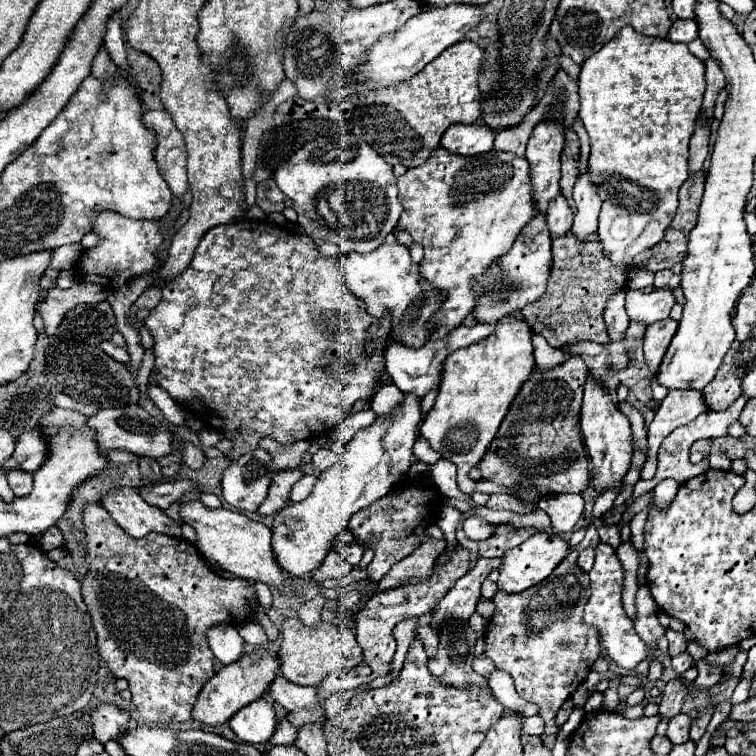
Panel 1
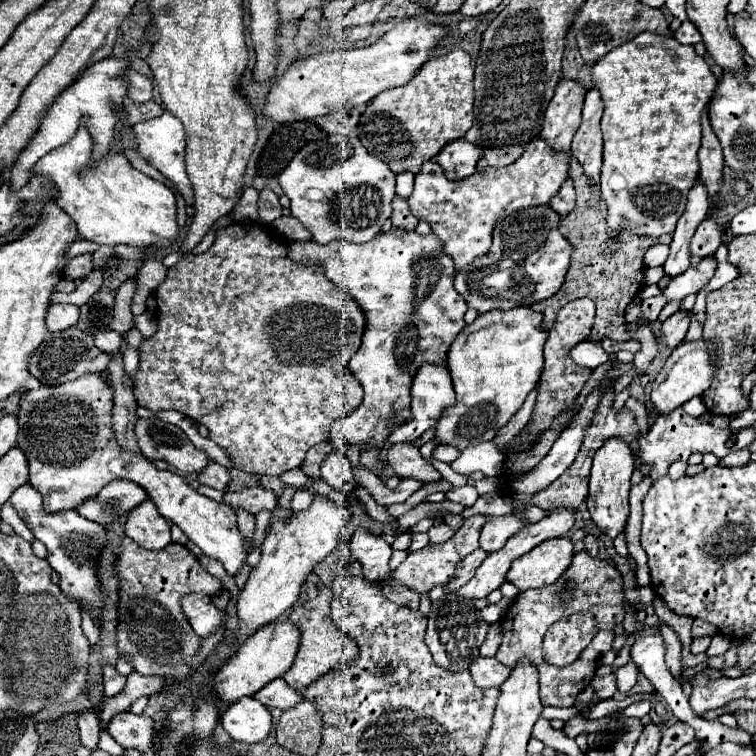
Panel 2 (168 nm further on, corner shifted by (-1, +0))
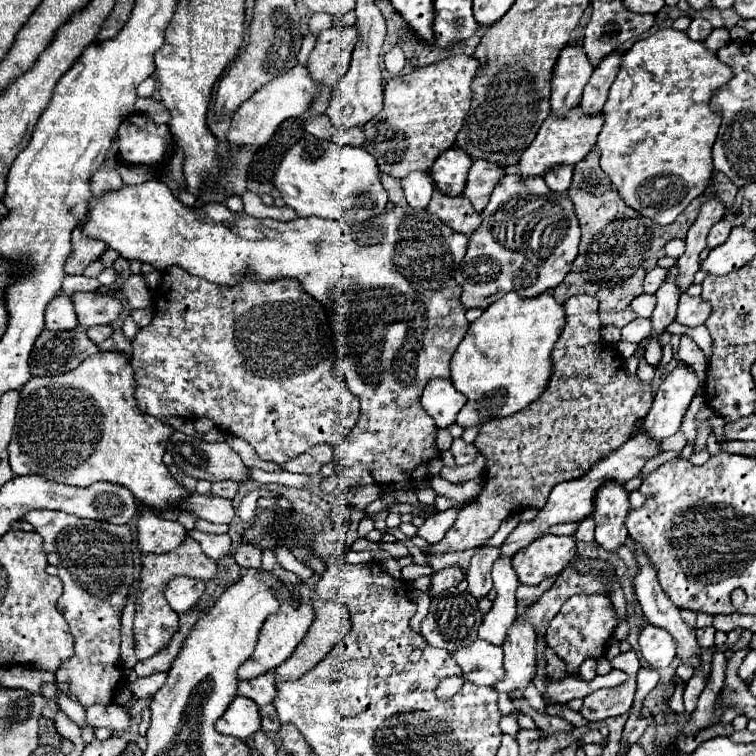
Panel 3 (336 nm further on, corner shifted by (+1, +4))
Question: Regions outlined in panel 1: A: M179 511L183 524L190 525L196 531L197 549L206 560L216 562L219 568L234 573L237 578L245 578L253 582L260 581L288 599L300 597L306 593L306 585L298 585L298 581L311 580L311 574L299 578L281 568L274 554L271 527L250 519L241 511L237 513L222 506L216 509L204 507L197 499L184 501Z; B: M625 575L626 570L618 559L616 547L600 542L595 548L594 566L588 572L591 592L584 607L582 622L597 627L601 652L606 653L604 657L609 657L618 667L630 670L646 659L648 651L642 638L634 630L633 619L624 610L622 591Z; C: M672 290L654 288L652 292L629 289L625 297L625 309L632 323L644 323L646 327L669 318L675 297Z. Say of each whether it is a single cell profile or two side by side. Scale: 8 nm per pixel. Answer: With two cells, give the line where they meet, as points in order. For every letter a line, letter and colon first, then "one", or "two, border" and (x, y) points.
A: one
B: one
C: one

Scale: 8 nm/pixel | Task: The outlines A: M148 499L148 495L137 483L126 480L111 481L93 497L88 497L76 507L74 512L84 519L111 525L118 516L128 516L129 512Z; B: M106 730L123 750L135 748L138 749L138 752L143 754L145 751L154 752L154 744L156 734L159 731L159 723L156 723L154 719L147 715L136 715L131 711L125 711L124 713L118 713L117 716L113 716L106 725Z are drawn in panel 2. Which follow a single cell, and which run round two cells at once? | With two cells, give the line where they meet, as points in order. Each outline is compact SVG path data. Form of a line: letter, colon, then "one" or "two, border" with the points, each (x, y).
A: one
B: one

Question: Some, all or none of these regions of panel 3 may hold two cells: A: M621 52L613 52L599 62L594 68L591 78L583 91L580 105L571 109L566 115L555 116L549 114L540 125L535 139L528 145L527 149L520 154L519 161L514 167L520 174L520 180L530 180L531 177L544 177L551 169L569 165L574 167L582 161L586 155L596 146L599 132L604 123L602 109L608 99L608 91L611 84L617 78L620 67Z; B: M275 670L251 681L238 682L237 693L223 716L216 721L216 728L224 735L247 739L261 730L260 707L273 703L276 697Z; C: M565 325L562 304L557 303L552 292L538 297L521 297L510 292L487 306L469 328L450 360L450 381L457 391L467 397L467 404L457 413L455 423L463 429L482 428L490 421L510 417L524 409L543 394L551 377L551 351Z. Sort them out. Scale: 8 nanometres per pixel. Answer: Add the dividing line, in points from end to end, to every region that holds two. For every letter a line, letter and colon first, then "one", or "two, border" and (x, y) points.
A: two, border (578, 106), (585, 114), (596, 115), (601, 112)
B: two, border (236, 695), (241, 694), (251, 698), (260, 706)
C: one

